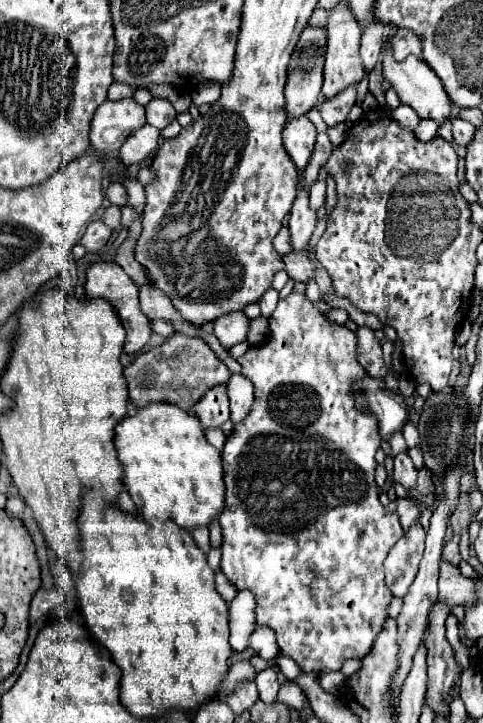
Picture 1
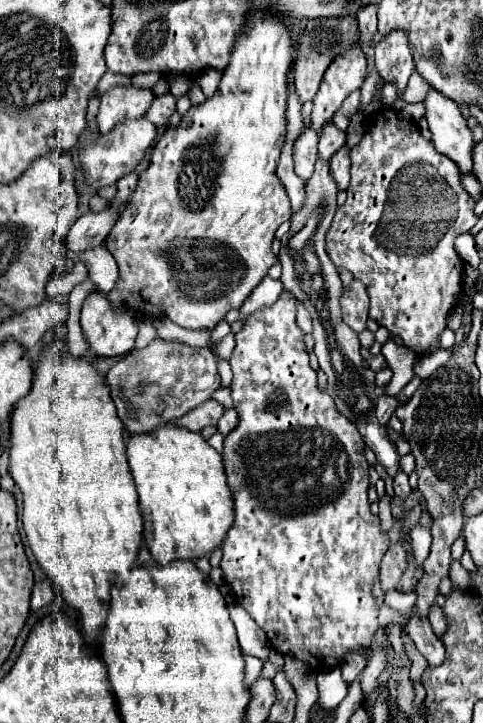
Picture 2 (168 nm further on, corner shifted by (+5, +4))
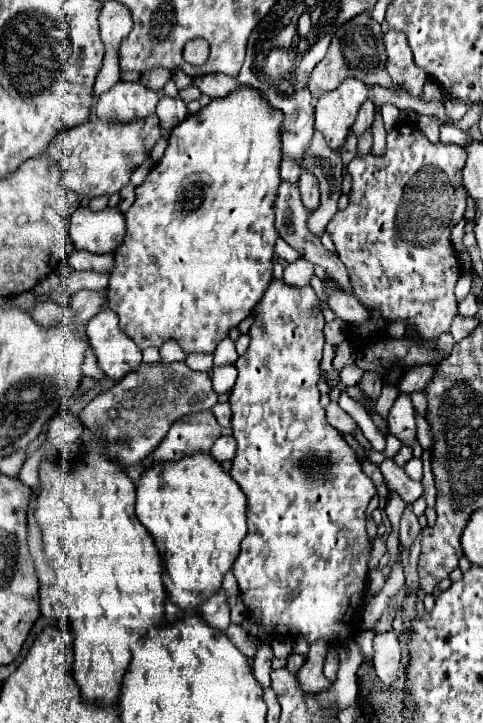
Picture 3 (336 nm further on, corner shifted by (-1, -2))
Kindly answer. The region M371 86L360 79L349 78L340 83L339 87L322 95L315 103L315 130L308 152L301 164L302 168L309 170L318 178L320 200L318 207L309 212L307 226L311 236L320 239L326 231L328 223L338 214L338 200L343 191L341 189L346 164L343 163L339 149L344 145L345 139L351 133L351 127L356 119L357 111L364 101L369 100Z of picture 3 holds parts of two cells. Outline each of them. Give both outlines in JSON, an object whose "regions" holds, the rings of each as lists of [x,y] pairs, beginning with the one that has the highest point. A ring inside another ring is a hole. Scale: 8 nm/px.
{"regions":[[[[349,78],[322,95],[315,103],[315,130],[324,136],[331,149],[339,150],[351,133],[357,111],[369,100],[371,86]]],[[[316,131],[301,166],[318,178],[320,200],[318,207],[309,212],[307,226],[311,236],[319,240],[330,220],[338,214],[346,164],[343,163],[339,150],[331,149],[324,136]]]]}

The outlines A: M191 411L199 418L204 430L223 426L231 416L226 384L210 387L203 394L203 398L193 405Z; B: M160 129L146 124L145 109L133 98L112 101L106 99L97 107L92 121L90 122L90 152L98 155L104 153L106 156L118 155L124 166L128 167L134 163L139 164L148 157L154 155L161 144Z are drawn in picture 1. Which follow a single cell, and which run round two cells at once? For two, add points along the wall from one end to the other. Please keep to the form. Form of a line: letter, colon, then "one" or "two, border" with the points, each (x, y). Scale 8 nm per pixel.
A: one
B: two, border (146, 124), (135, 130), (122, 143), (117, 154)

